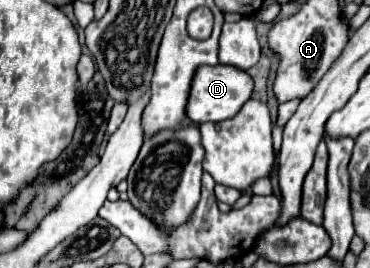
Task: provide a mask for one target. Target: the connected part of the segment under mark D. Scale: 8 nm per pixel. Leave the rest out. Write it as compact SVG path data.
M200 66L196 70L186 114L192 122L202 124L202 122L222 122L228 118L234 118L238 110L252 98L254 92L254 80L248 72L238 70L236 66Z

